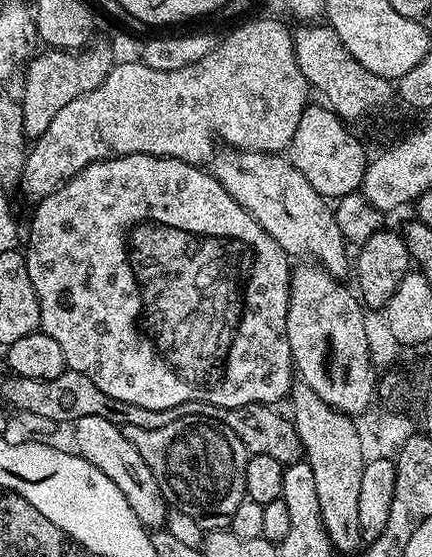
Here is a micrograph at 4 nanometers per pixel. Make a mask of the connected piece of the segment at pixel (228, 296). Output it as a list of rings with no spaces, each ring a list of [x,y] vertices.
[[[146,153],[112,157],[106,161],[91,161],[73,177],[61,182],[57,189],[36,202],[33,222],[29,225],[29,246],[24,246],[27,275],[35,287],[41,316],[40,332],[51,335],[63,350],[69,369],[87,375],[99,391],[107,391],[111,399],[135,403],[151,411],[181,405],[184,401],[206,401],[224,409],[244,405],[276,406],[290,396],[295,384],[295,370],[291,347],[287,343],[287,307],[289,306],[290,254],[279,247],[263,227],[245,208],[217,182],[212,172],[196,165],[188,165],[174,157],[156,157]]]

